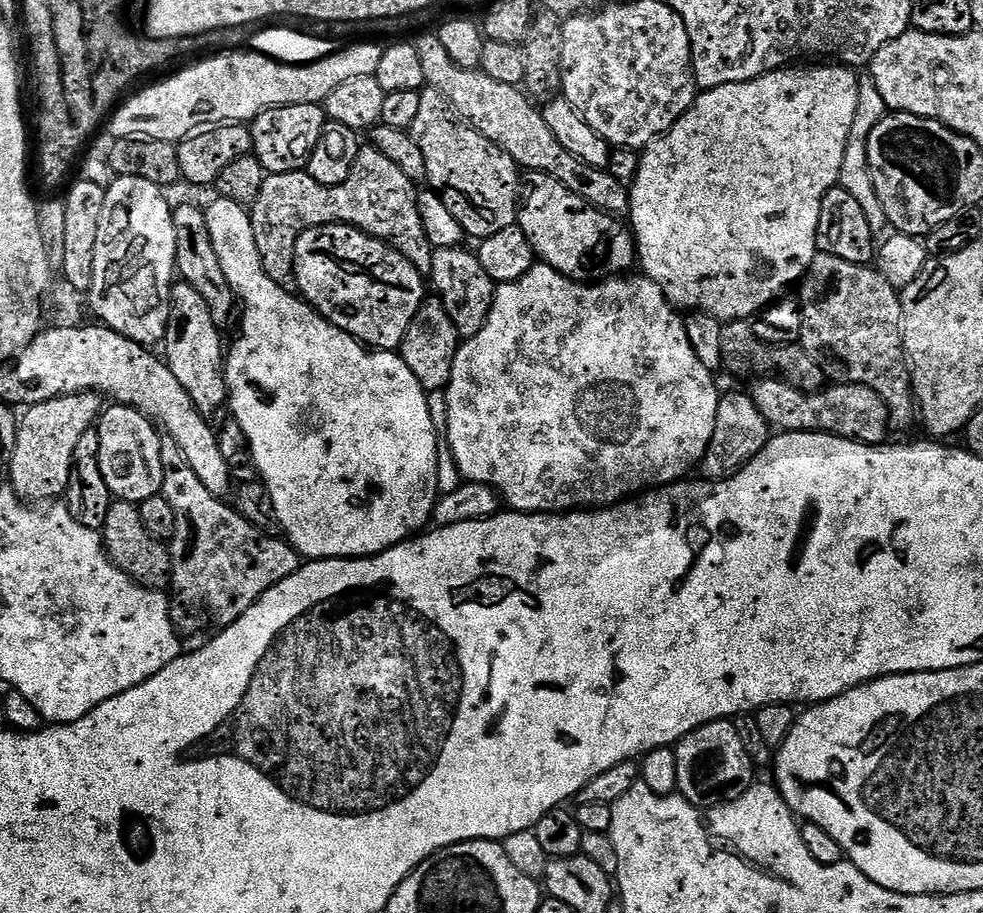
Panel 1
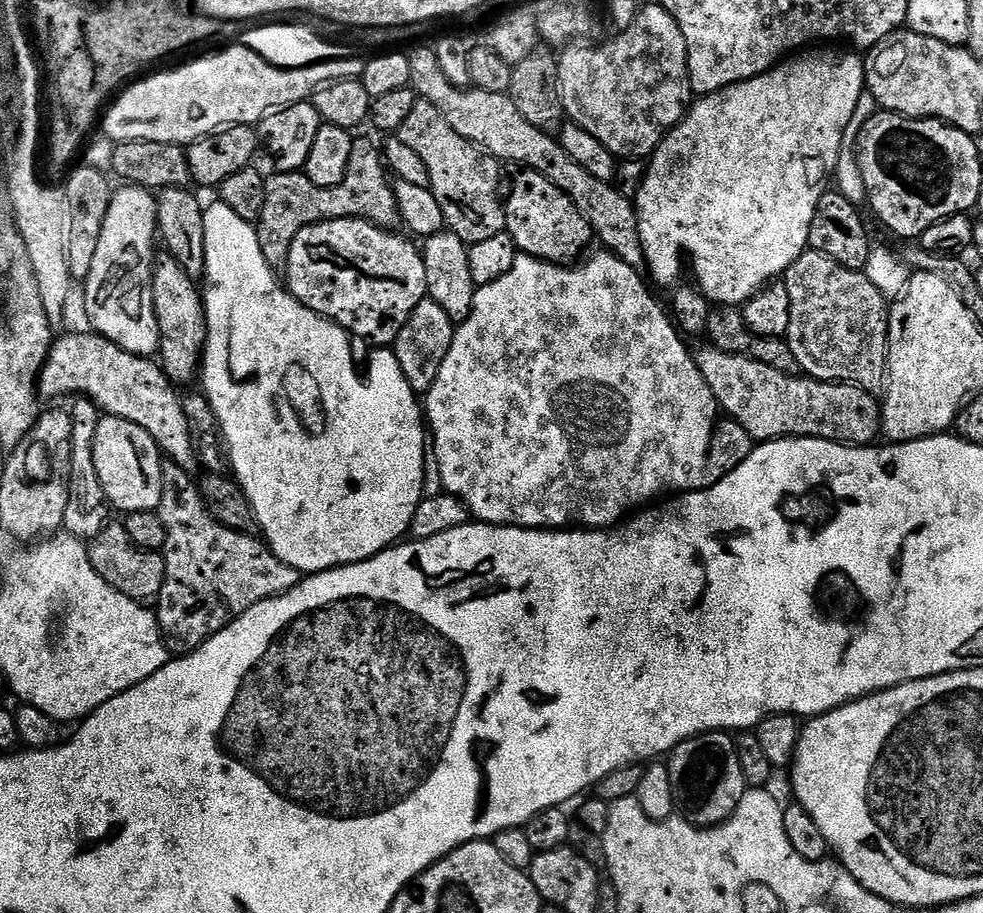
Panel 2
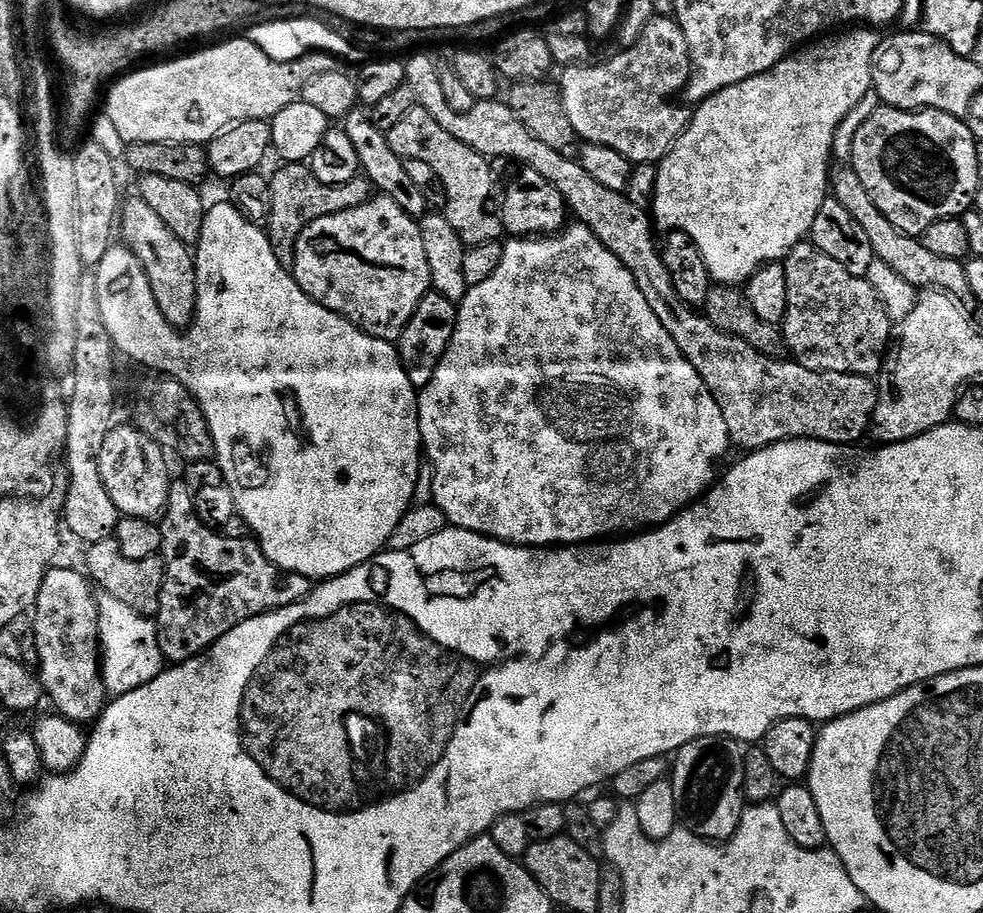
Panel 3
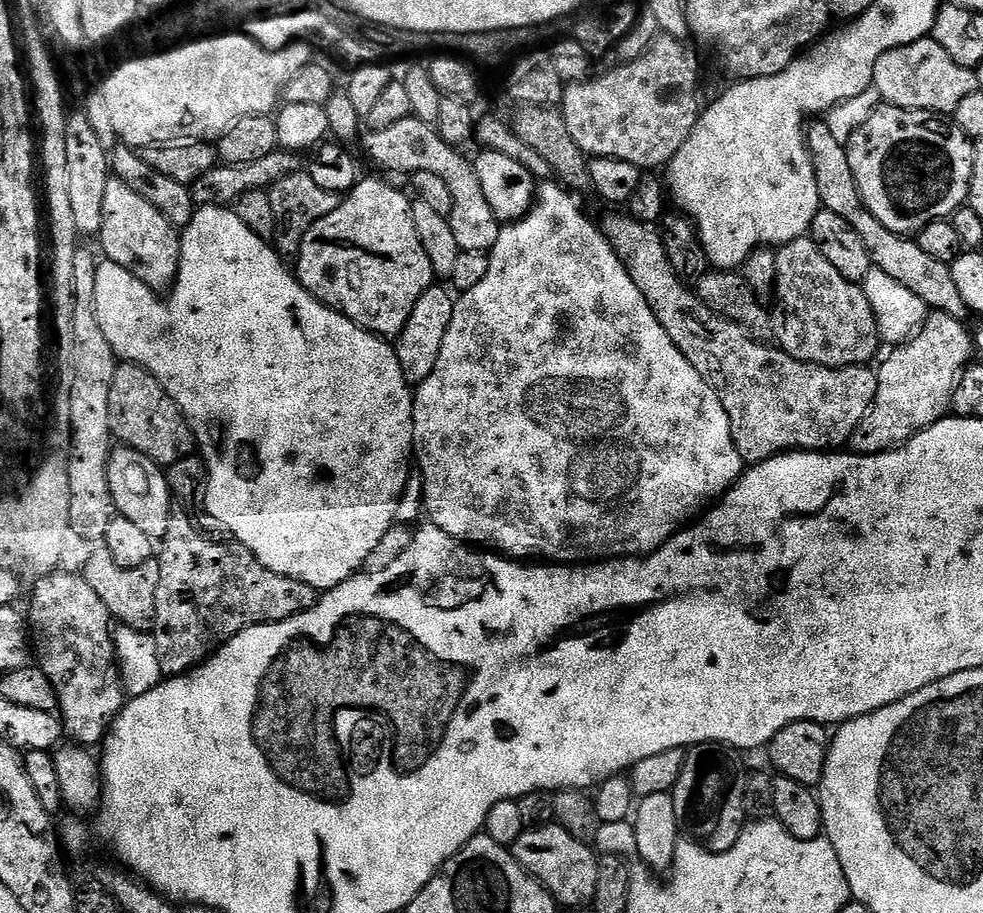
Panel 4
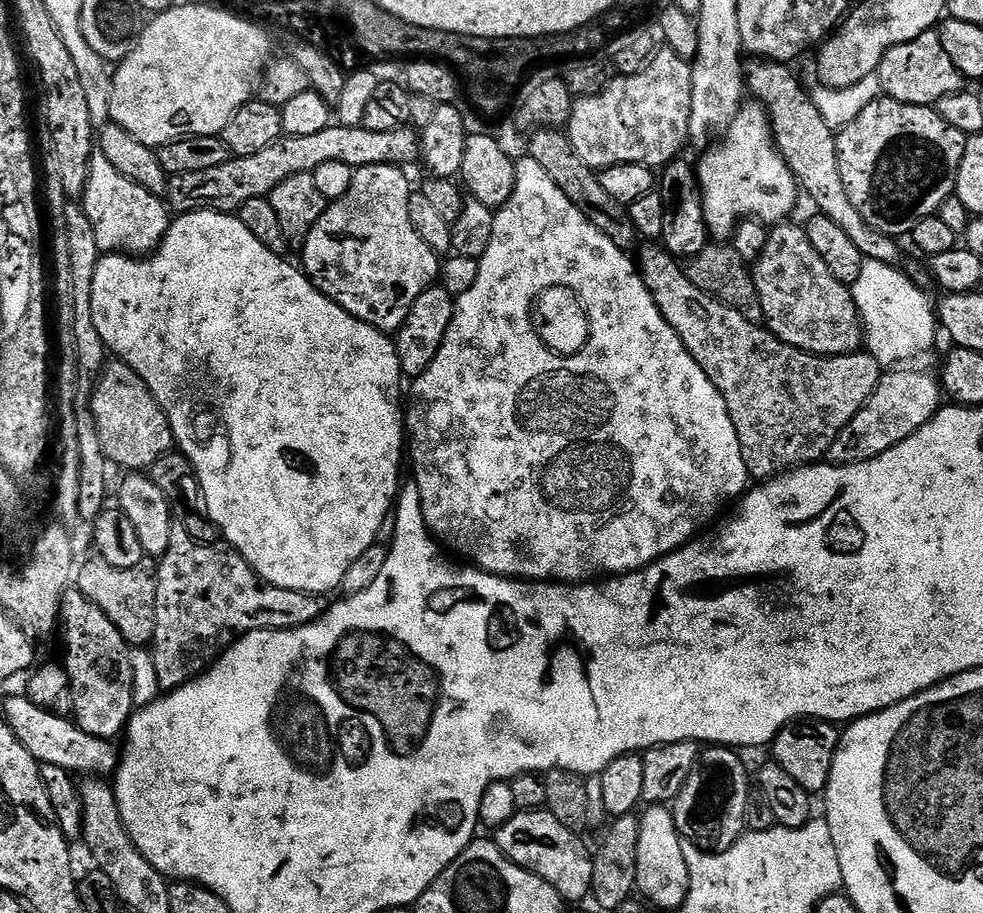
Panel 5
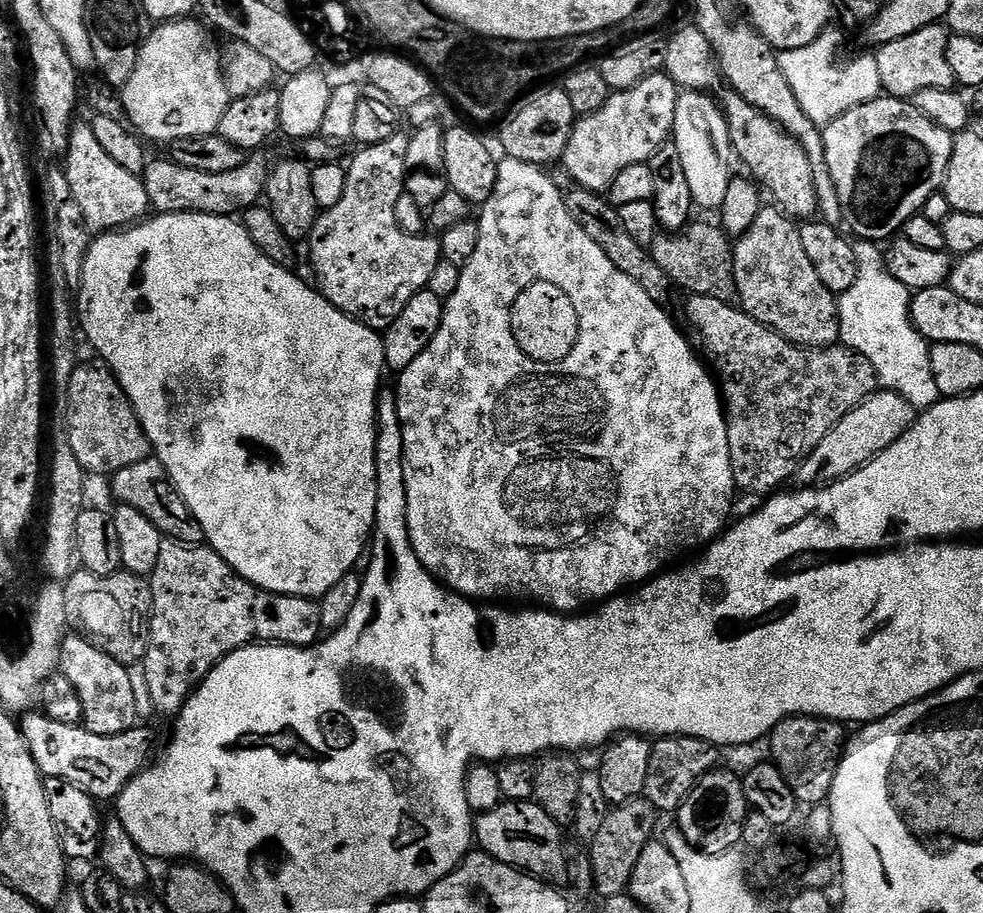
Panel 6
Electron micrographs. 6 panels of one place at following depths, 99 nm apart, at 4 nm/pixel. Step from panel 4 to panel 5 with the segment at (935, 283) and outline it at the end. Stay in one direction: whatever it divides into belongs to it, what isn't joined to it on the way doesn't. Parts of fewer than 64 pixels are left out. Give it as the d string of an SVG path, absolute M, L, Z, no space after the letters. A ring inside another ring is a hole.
M756 62L756 64L747 69L746 88L753 101L759 102L766 109L769 120L772 121L772 134L776 141L776 147L780 149L780 157L787 162L790 170L796 176L797 185L816 203L815 211L817 213L829 216L838 226L842 228L843 233L858 246L858 250L863 254L865 260L874 262L886 262L887 264L896 264L899 261L900 248L893 237L875 232L873 228L854 210L854 204L846 194L842 186L842 176L838 170L837 150L836 150L836 132L830 126L826 126L822 114L818 114L818 106L814 106L809 89L804 89L800 85L800 80L791 72L789 65L784 62Z

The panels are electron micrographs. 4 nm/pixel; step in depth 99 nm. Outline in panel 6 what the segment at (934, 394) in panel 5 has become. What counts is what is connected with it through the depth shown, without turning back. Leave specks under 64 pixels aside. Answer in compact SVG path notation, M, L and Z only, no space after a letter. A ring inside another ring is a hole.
M887 390L873 392L858 407L850 410L850 414L846 414L846 418L842 418L842 422L838 422L838 426L834 426L834 430L826 434L826 438L822 438L822 442L818 442L814 451L796 469L795 483L798 482L797 485L800 486L823 486L857 472L878 453L902 438L917 415L917 409L912 408L906 398Z

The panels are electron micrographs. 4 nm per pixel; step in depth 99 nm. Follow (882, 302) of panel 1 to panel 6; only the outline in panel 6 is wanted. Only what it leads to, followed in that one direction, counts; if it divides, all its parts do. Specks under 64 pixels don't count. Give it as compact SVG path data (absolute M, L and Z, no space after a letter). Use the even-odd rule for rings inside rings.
M761 207L754 226L735 241L732 250L739 307L801 349L831 348L840 339L837 293L822 286L814 262L802 250L799 227L779 207L771 207Z

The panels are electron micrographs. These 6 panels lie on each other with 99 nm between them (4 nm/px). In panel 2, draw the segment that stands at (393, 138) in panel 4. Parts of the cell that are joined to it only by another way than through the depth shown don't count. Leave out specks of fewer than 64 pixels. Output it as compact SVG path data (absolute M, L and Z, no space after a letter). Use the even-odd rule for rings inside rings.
M417 99L414 110L406 118L406 122L402 122L398 138L406 142L410 150L417 152L422 162L426 162L426 170L430 170L430 189L442 208L445 225L461 239L462 243L471 246L478 242L486 242L486 238L494 238L494 234L505 231L502 188L500 192L501 161L485 152L483 148L479 148L474 142L462 138L462 134L458 134L458 130L454 130L454 126L446 122L438 106L434 106L428 100Z

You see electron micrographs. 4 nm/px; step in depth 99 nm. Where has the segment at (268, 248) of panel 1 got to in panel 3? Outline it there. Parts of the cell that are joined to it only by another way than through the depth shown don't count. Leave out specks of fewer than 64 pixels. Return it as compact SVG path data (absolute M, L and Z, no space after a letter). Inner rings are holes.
M285 163L276 173L271 173L270 186L270 218L266 225L268 241L278 258L278 262L286 269L291 269L292 254L296 251L296 243L310 222L318 218L326 218L330 214L338 214L342 210L350 210L354 206L362 206L373 195L374 189L367 179L357 178L350 182L342 182L342 186L326 186L314 178L311 167L307 163Z

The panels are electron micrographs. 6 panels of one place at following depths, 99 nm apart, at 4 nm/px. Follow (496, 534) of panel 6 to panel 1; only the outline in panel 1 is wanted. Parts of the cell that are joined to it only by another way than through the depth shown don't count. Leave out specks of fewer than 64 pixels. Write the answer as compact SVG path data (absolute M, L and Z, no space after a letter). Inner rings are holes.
M539 262L533 263L532 269L525 276L518 278L509 284L501 284L495 289L492 296L492 305L489 308L488 316L485 318L484 325L472 337L465 339L457 348L452 362L452 369L448 375L448 382L443 389L442 395L446 404L444 411L443 431L448 431L447 451L452 453L454 462L458 466L461 477L470 484L485 484L496 489L496 495L511 511L526 512L529 514L567 514L573 510L599 510L605 506L619 504L645 490L655 490L663 488L666 484L675 484L678 480L683 480L689 475L688 472L692 467L694 469L701 463L703 456L706 454L707 446L710 444L712 432L714 432L714 420L718 411L718 404L721 398L721 389L716 389L716 384L712 381L713 373L694 354L690 346L690 338L686 338L684 321L681 313L673 305L669 304L668 297L653 280L648 279L643 274L632 274L627 278L609 278L599 282L581 282L572 280L568 276L563 276L560 272L555 272L548 264Z

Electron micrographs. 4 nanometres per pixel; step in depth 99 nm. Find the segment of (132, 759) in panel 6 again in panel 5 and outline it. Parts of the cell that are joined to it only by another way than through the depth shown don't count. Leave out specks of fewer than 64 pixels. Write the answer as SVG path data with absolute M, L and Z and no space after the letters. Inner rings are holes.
M27 695L6 697L2 718L22 742L22 746L26 746L28 753L40 764L58 766L73 774L81 772L84 778L111 777L119 765L121 753L113 741L86 734L71 719L40 707L29 700Z

